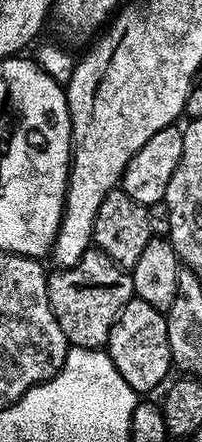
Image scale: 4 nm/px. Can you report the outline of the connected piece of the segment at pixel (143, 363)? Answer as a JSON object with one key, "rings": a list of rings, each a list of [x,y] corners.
{"rings":[[[137,298],[128,301],[109,333],[105,350],[113,365],[117,365],[117,373],[121,373],[121,377],[125,377],[125,382],[137,393],[153,390],[173,371],[166,314],[153,309],[149,301]]]}

